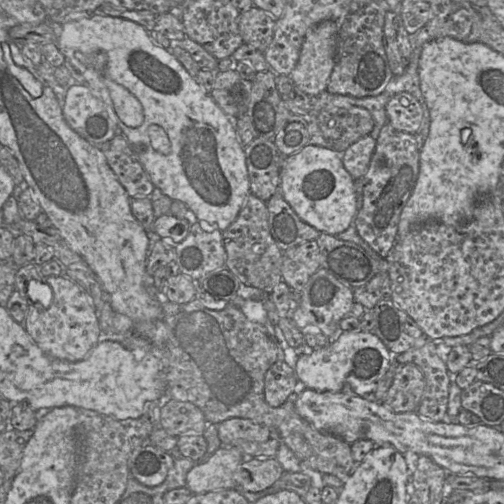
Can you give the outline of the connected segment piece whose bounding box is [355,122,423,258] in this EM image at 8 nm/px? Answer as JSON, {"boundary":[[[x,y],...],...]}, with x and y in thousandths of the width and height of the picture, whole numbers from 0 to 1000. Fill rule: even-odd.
{"boundary":[[[770,242],[746,276],[746,292],[722,347],[720,405],[706,423],[704,448],[718,474],[760,512],[770,508],[788,478],[794,425],[827,359],[837,288],[831,260],[790,260]]]}

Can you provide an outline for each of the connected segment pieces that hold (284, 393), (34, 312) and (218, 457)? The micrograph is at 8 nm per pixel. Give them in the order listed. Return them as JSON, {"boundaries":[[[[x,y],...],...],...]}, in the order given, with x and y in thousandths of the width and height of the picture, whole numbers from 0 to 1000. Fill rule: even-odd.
{"boundaries":[[[[562,716],[544,720],[526,742],[526,796],[538,808],[554,808],[583,778],[589,756],[583,730]]],[[[127,544],[89,550],[89,560],[103,573],[105,591],[101,603],[97,609],[89,609],[58,593],[54,597],[54,625],[44,645],[75,688],[93,704],[135,718],[161,716],[202,673],[187,601],[179,585],[163,569]]],[[[440,883],[413,913],[371,938],[369,966],[381,980],[464,970],[468,937],[484,911],[472,889]]]]}

